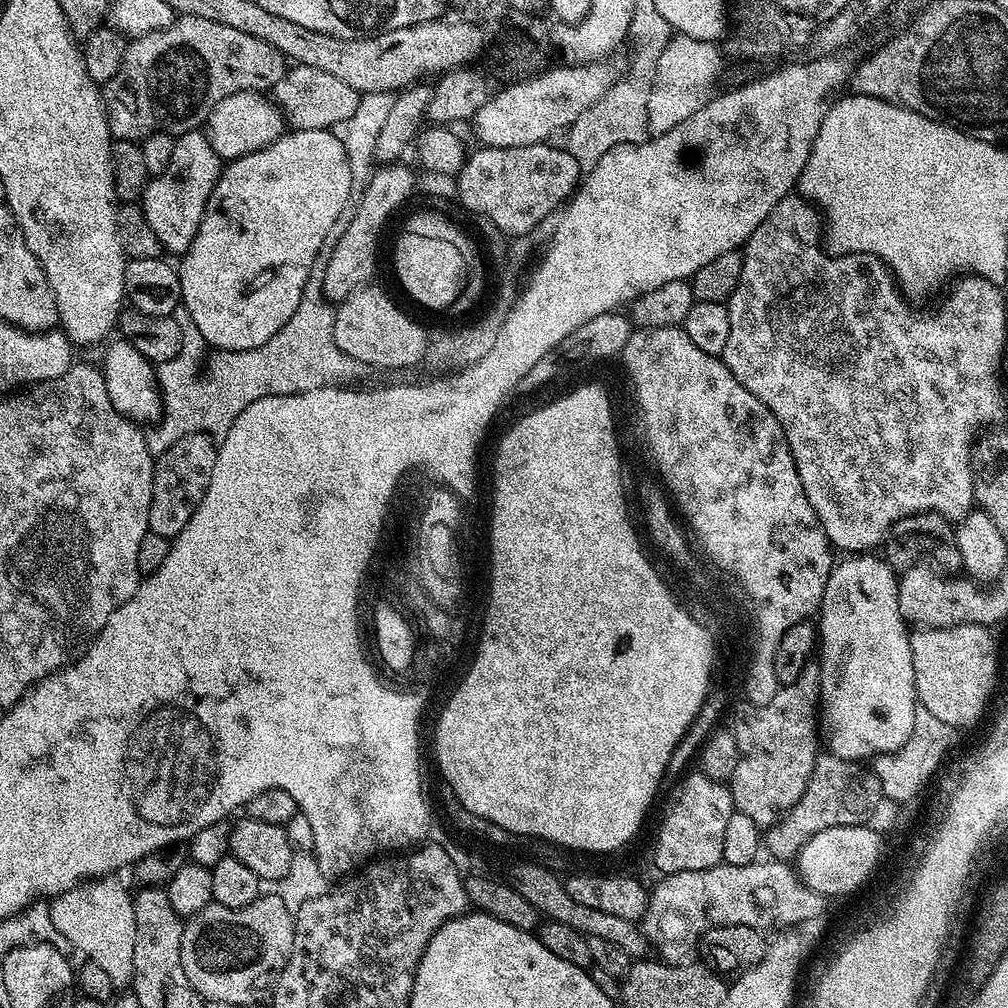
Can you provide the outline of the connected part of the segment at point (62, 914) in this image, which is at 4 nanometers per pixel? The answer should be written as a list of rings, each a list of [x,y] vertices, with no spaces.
[[[115,875],[86,880],[55,897],[50,904],[50,918],[65,941],[69,940],[87,959],[106,970],[116,990],[124,990],[132,983],[134,970],[134,896]]]

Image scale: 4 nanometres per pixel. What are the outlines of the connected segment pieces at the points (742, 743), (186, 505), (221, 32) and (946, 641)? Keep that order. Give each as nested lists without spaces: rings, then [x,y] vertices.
[[[819,659],[809,660],[802,674],[792,684],[781,686],[774,698],[766,702],[766,706],[754,706],[741,703],[736,717],[730,724],[730,730],[738,742],[738,766],[734,766],[734,774],[730,781],[732,790],[732,807],[735,811],[746,814],[762,830],[772,828],[802,798],[802,790],[810,782],[810,774],[816,765],[818,749],[818,709],[820,706],[820,662]]]
[[[189,430],[179,436],[155,461],[152,470],[152,497],[148,511],[148,531],[154,537],[175,538],[190,522],[194,510],[202,502],[205,490],[210,486],[212,471],[216,465],[217,441],[203,430]]]
[[[180,16],[165,29],[142,34],[129,43],[122,66],[118,74],[114,74],[111,84],[103,89],[102,99],[116,140],[143,142],[155,132],[167,132],[175,138],[184,132],[197,131],[218,102],[230,98],[230,94],[275,89],[276,84],[282,82],[285,71],[285,56],[274,46],[262,42],[262,38],[242,34],[242,30],[234,30],[234,26],[210,22],[210,18]]]
[[[963,624],[953,628],[920,628],[911,633],[914,686],[918,704],[941,722],[963,730],[980,720],[996,684],[996,644],[987,627]]]

